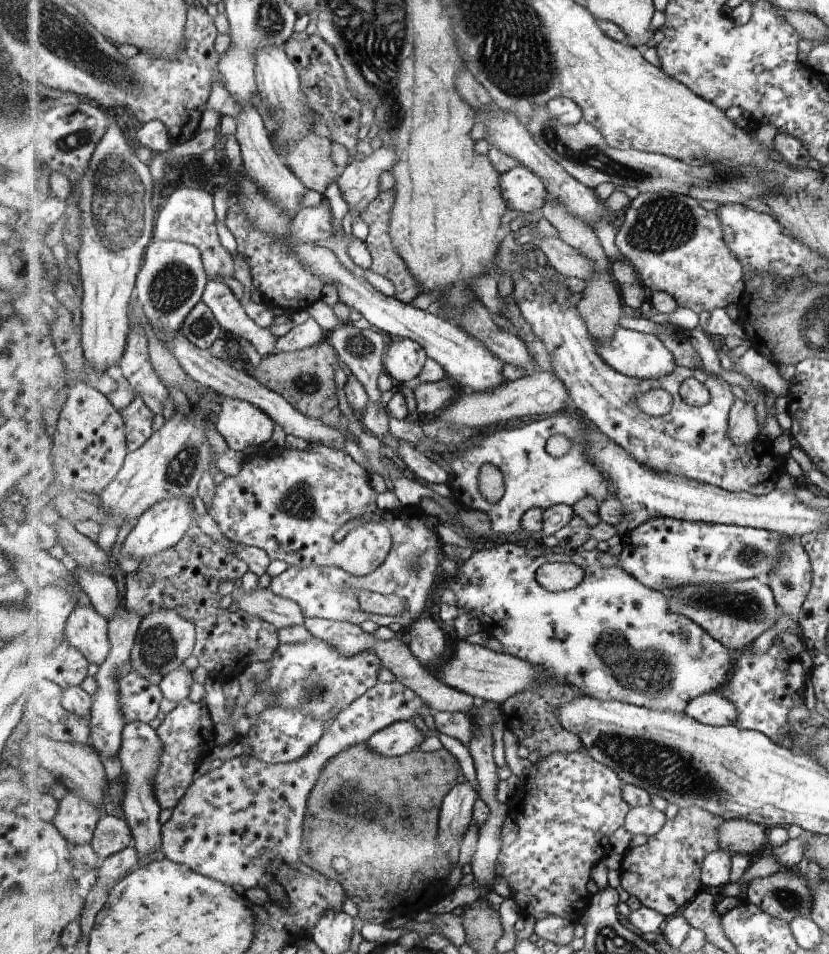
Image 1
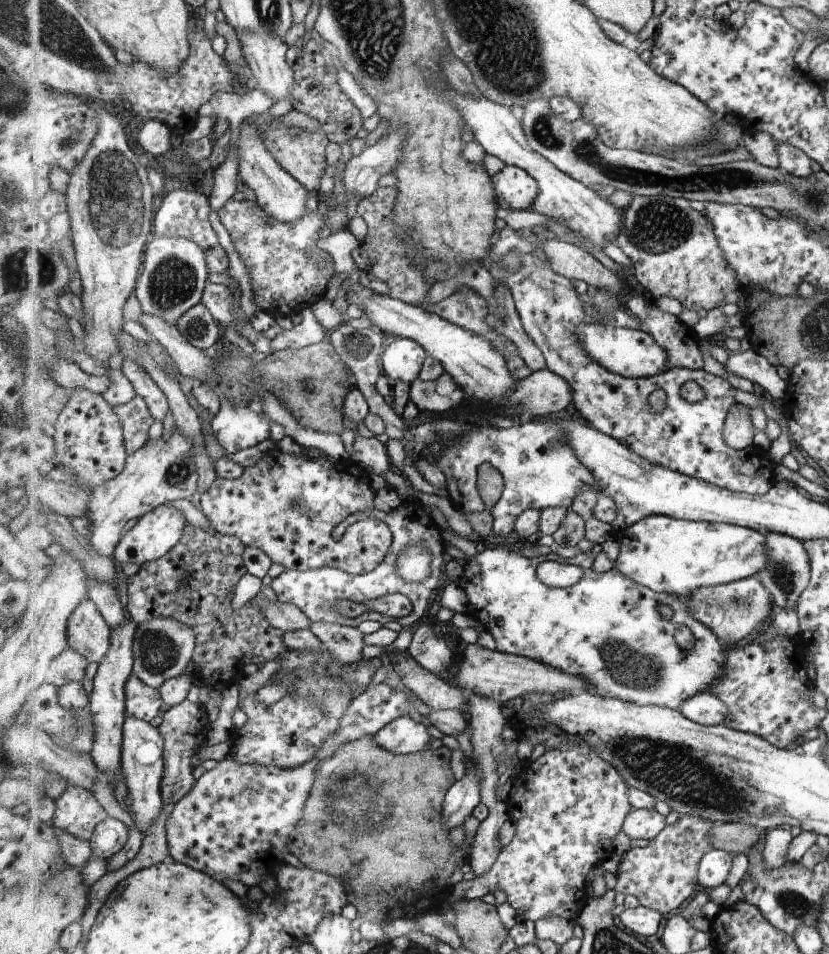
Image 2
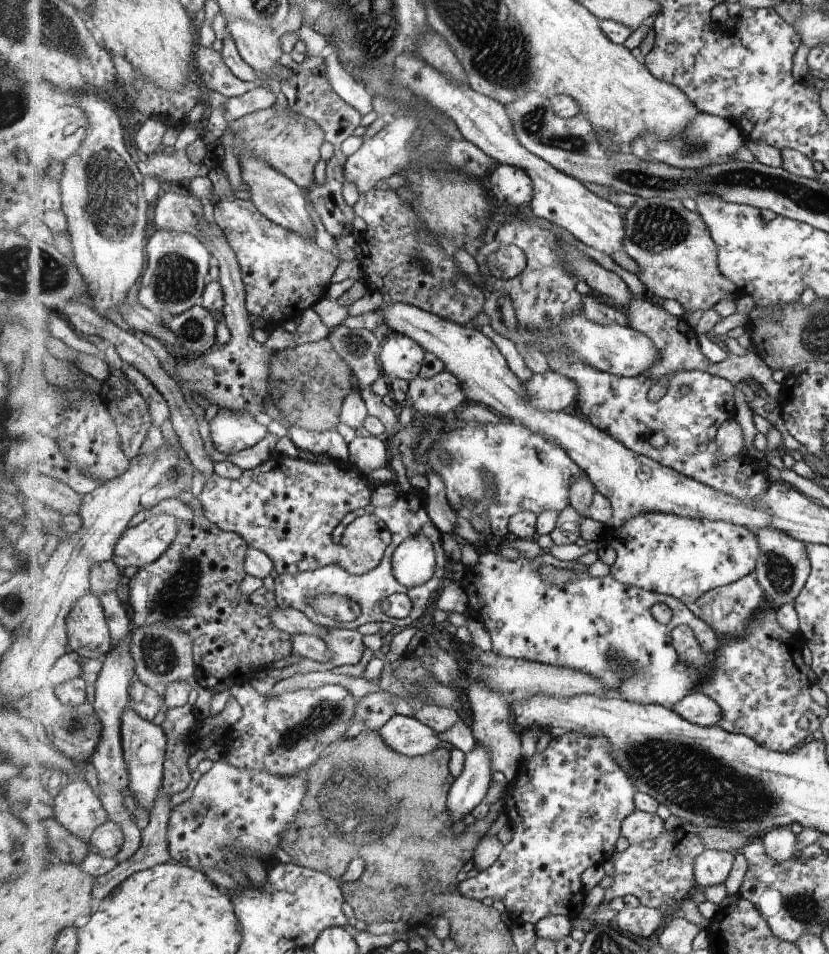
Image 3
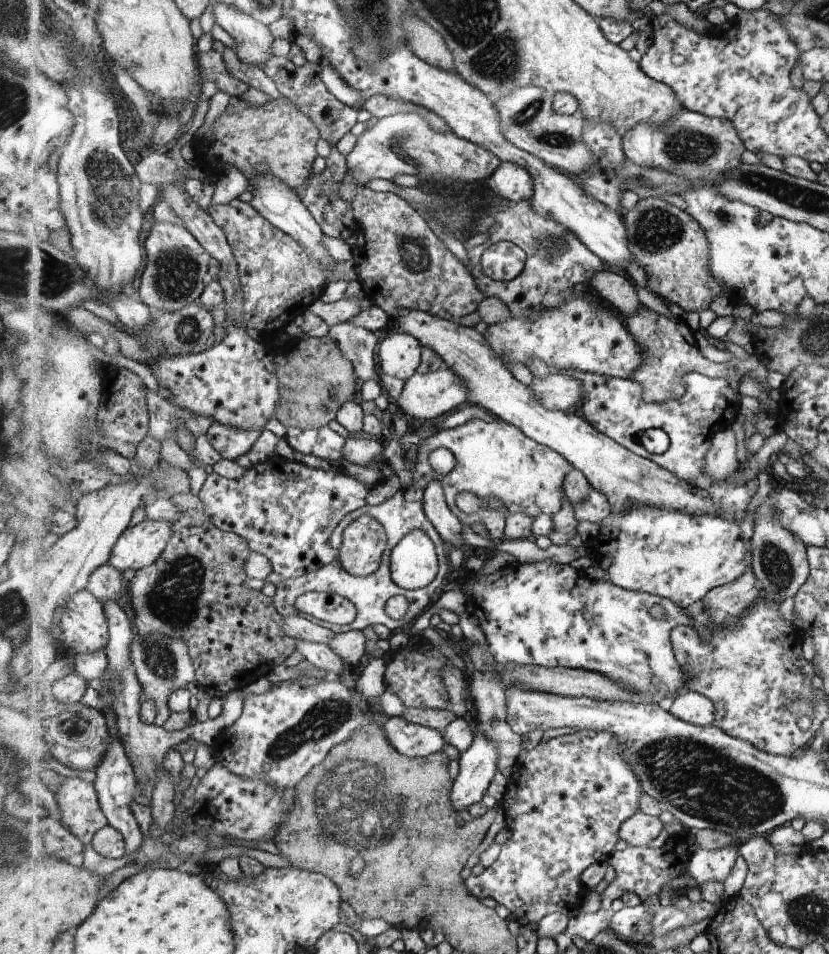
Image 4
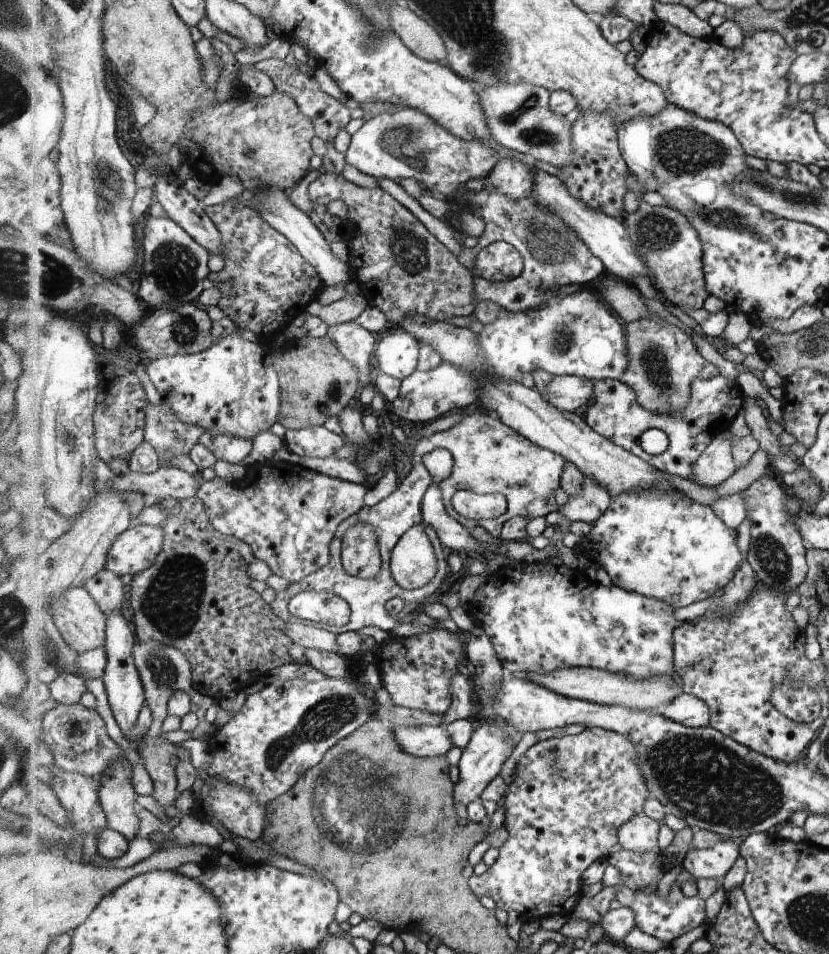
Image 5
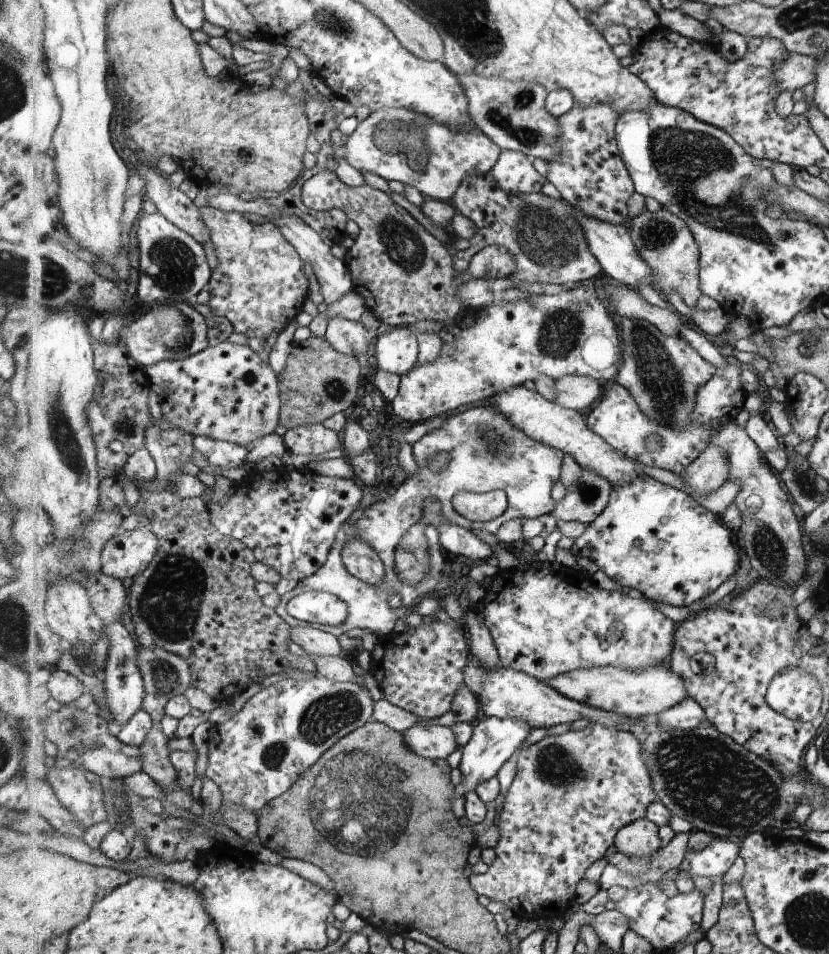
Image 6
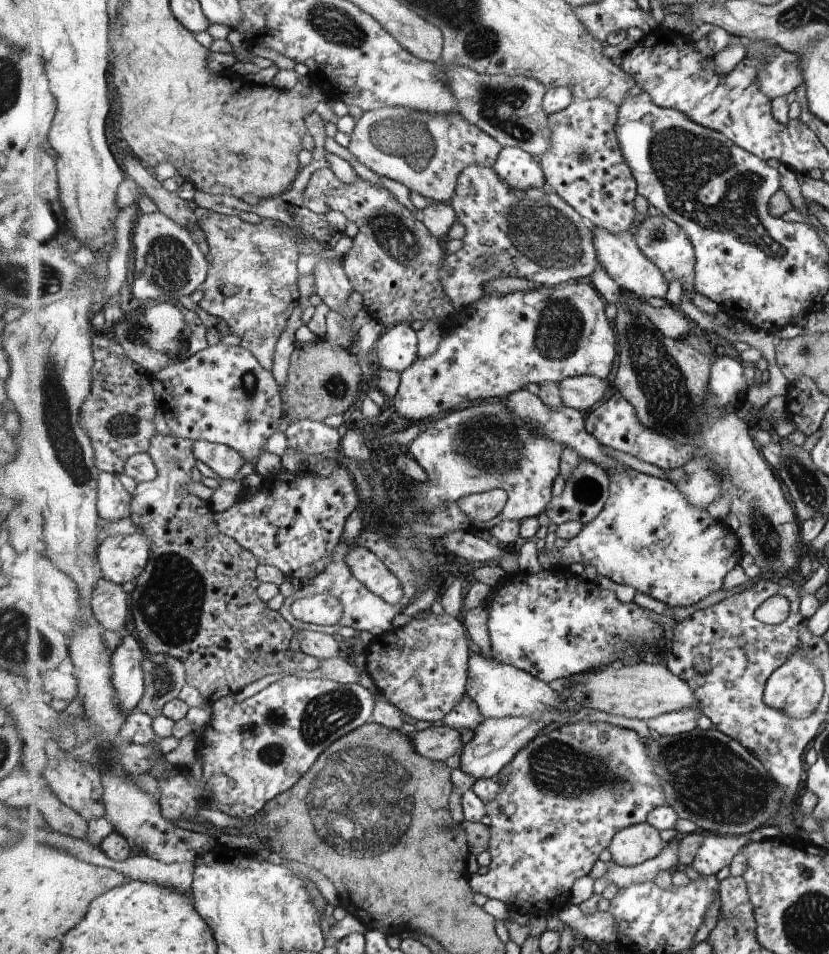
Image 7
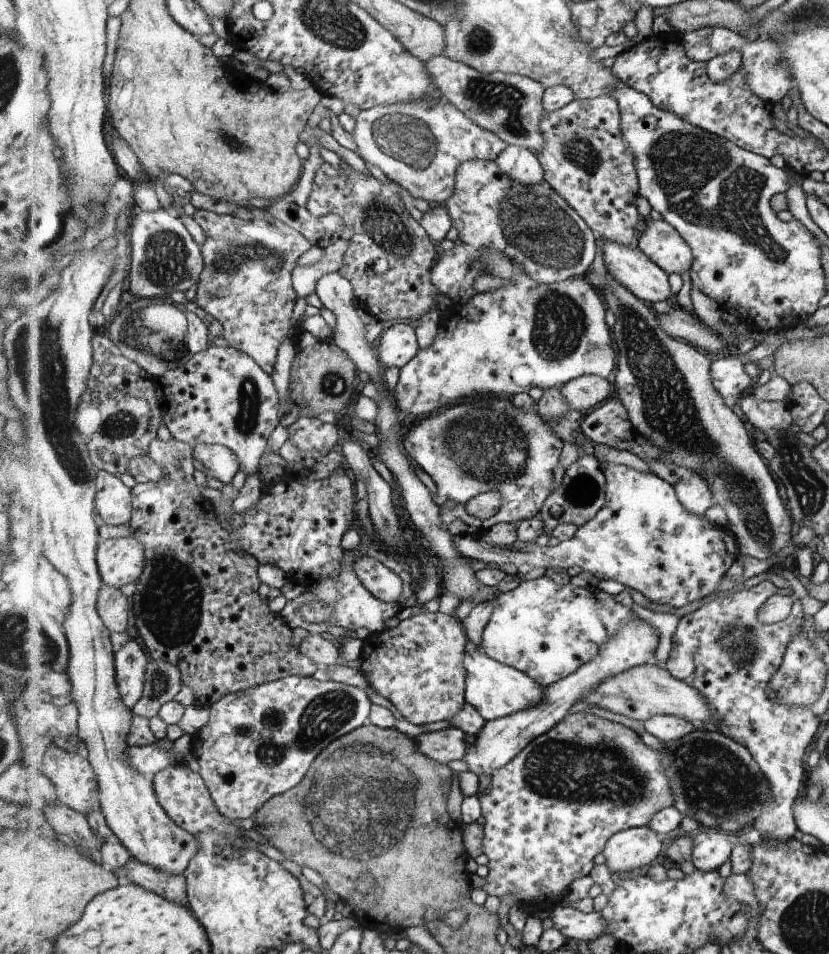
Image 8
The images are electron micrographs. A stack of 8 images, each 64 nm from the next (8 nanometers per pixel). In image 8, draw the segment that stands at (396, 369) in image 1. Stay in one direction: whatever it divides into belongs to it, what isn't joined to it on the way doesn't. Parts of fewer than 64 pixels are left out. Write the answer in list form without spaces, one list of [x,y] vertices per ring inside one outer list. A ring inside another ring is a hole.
[[[402,323],[391,325],[381,336],[380,361],[386,368],[402,369],[420,352],[416,329]]]

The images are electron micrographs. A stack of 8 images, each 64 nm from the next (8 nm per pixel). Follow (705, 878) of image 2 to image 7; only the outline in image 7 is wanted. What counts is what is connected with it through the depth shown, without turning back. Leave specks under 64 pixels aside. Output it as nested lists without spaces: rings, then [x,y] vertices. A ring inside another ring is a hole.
[[[761,830],[745,836],[706,833],[703,846],[691,866],[703,877],[719,874],[723,868],[732,865],[744,847],[757,841],[757,836],[761,836]]]

